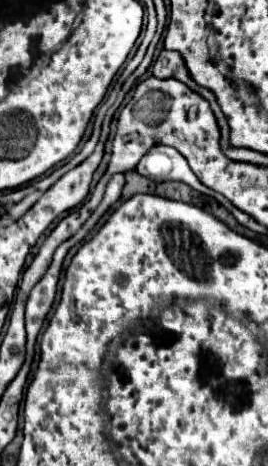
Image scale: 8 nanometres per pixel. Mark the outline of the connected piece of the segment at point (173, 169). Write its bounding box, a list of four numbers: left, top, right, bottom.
[136,144,210,194]

